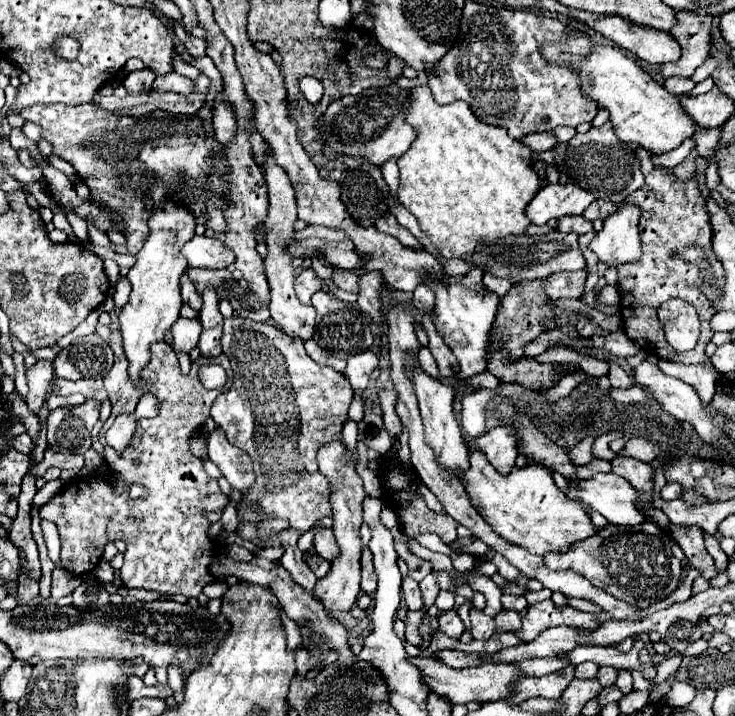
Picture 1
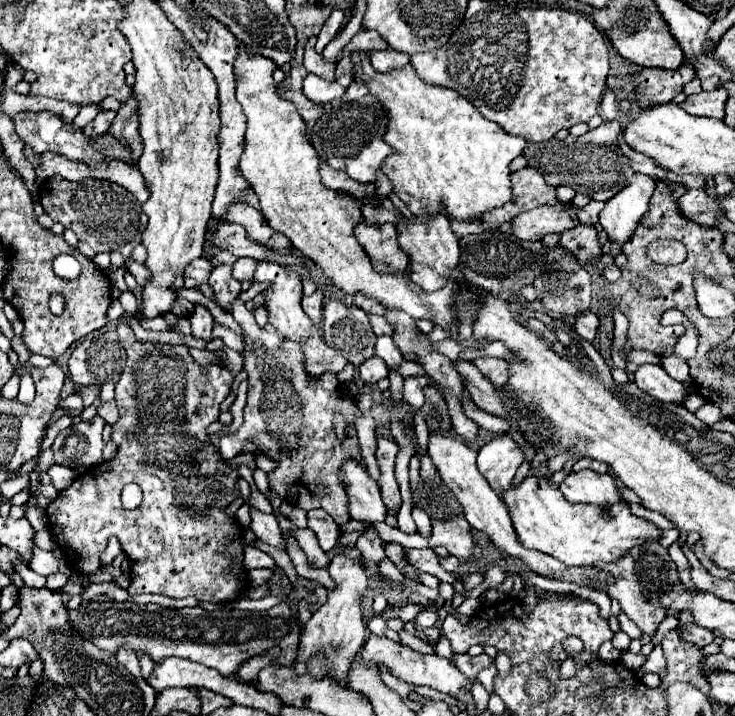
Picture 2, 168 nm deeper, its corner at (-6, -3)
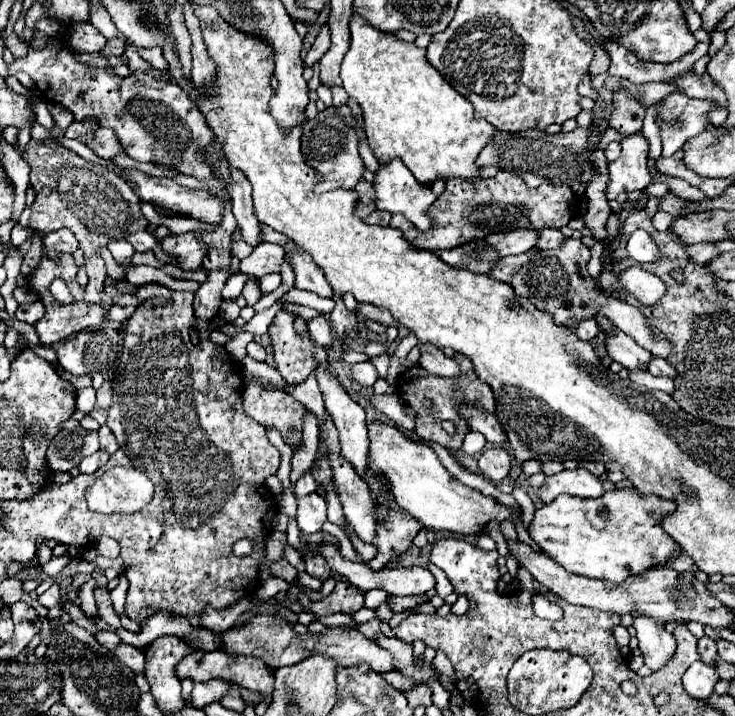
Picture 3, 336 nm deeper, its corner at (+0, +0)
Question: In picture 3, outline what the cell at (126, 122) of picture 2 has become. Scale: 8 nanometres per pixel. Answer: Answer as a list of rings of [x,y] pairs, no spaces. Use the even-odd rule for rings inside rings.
[[[97,129],[95,139],[89,143],[89,147],[97,157],[103,159],[115,159],[123,151],[123,145],[119,143],[113,129]]]

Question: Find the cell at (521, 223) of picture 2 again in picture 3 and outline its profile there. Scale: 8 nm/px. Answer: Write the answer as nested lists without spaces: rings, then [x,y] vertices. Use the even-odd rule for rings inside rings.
[[[533,227],[527,229],[515,229],[515,231],[505,231],[505,233],[493,233],[487,237],[487,241],[497,247],[501,257],[507,255],[519,255],[523,251],[529,251],[535,247],[539,241],[539,231]]]

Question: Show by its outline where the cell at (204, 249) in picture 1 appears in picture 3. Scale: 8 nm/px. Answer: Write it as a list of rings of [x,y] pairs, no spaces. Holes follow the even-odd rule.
[[[261,243],[259,247],[253,249],[249,257],[241,259],[239,271],[251,279],[263,277],[269,273],[279,273],[283,257],[285,257],[285,251],[275,243]]]

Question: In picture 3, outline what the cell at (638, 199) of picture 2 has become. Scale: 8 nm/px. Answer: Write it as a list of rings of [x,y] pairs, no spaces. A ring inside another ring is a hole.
[[[635,133],[625,137],[621,147],[621,157],[609,163],[609,183],[605,191],[607,201],[615,201],[621,193],[645,191],[653,179],[647,163],[647,139],[641,133]]]

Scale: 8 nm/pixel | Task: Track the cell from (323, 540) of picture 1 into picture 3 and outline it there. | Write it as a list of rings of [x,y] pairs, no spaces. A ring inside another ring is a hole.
[[[311,493],[311,495],[297,501],[297,523],[303,533],[321,531],[325,521],[327,521],[325,499],[321,495]]]

